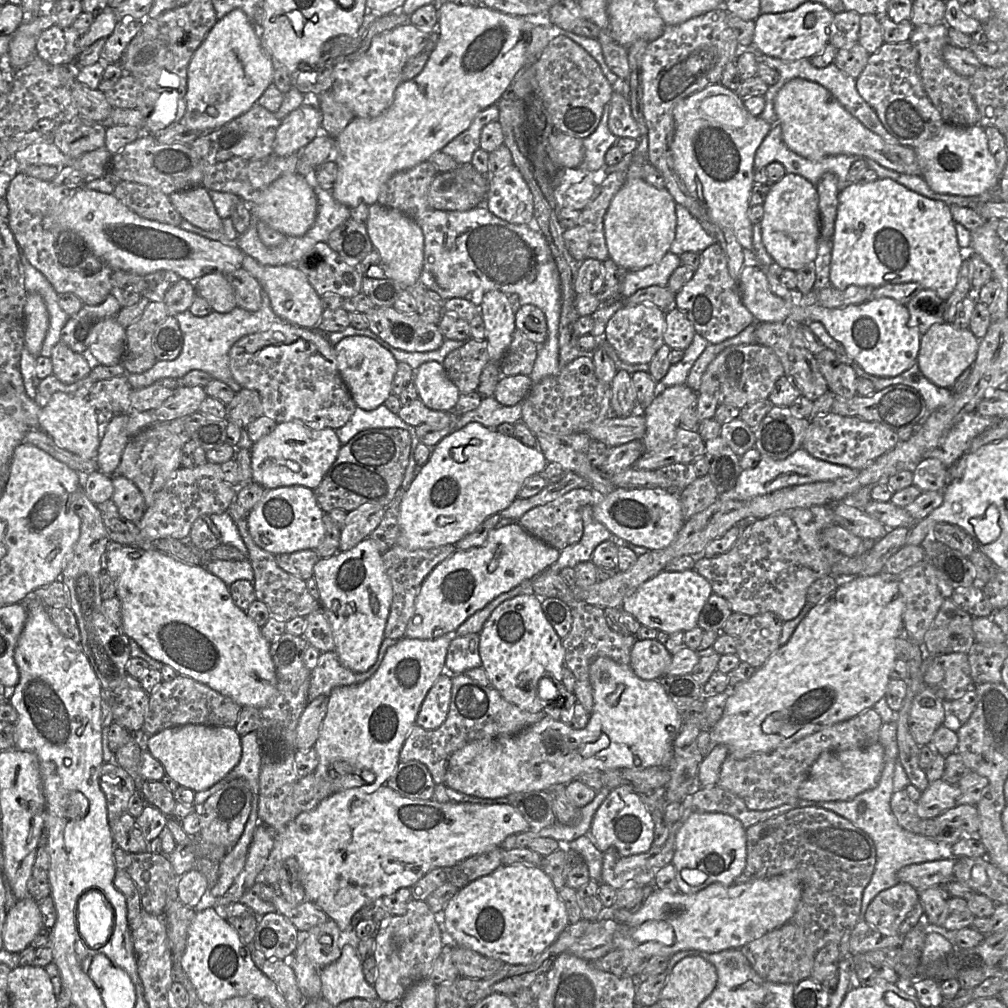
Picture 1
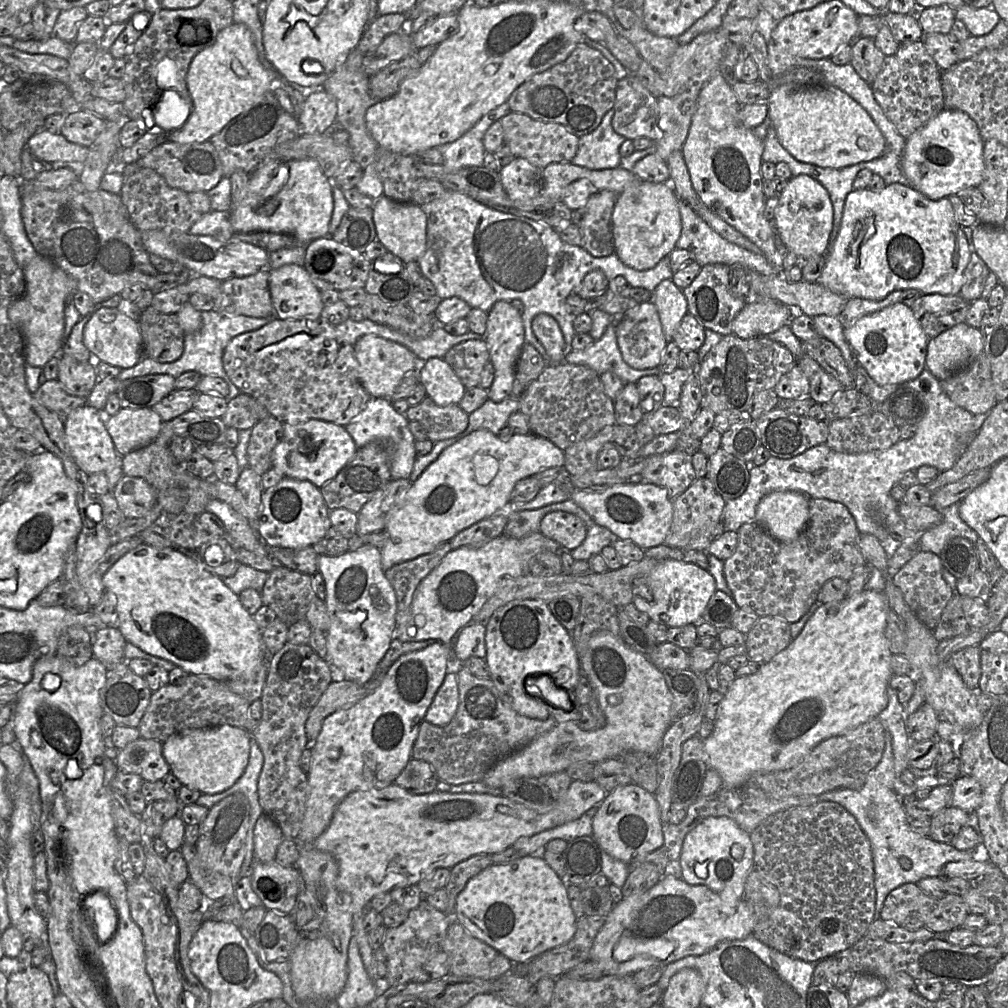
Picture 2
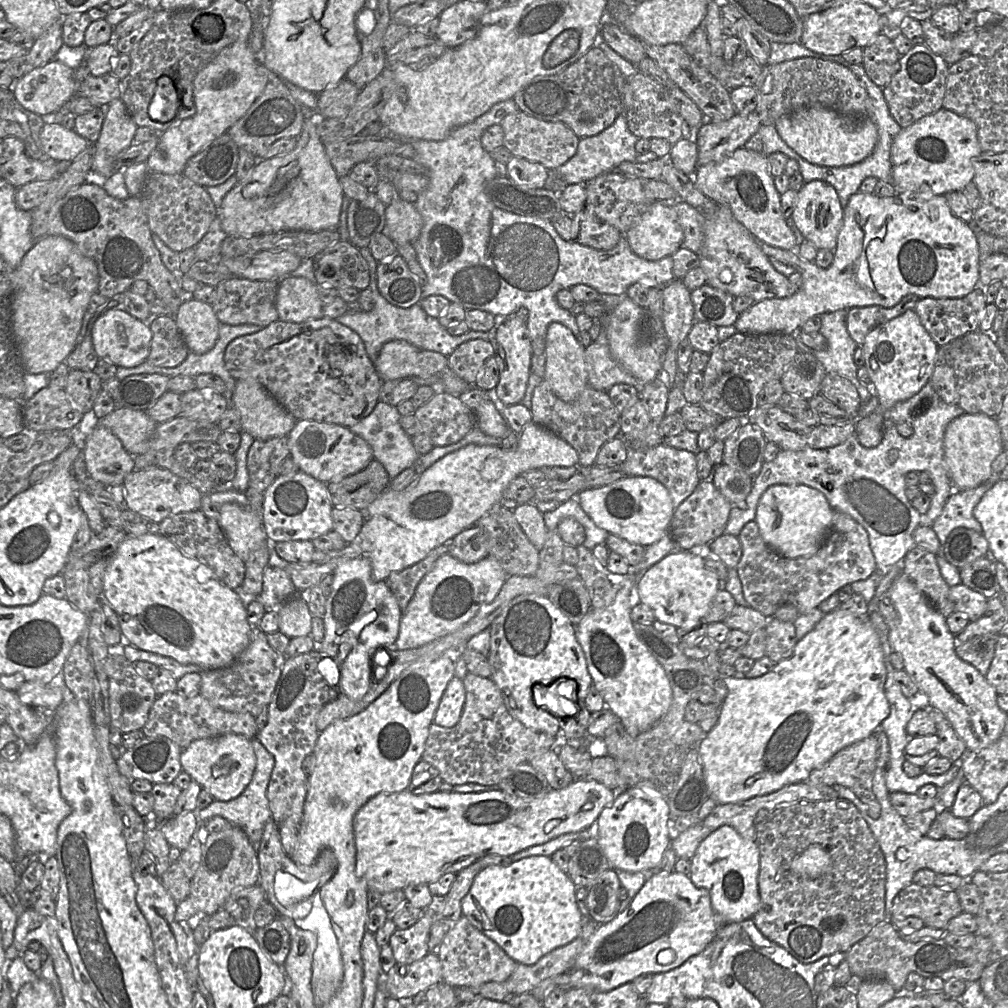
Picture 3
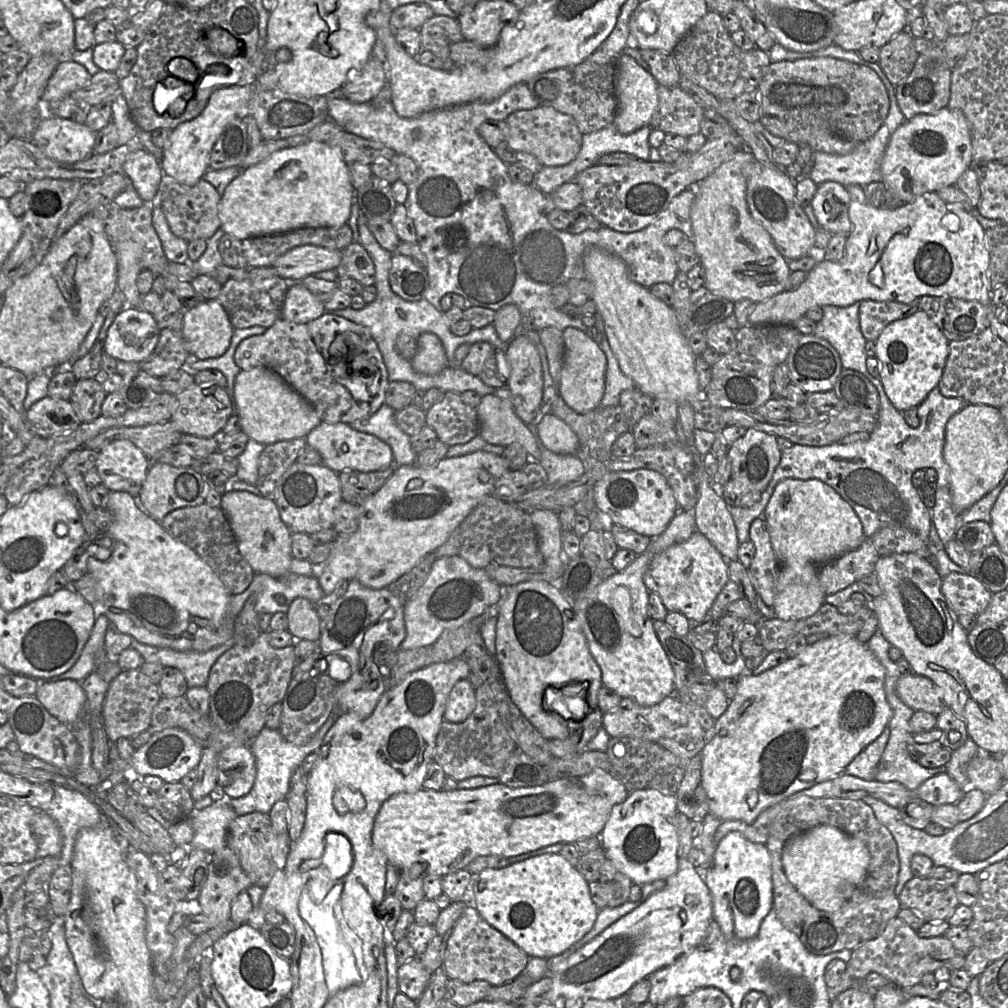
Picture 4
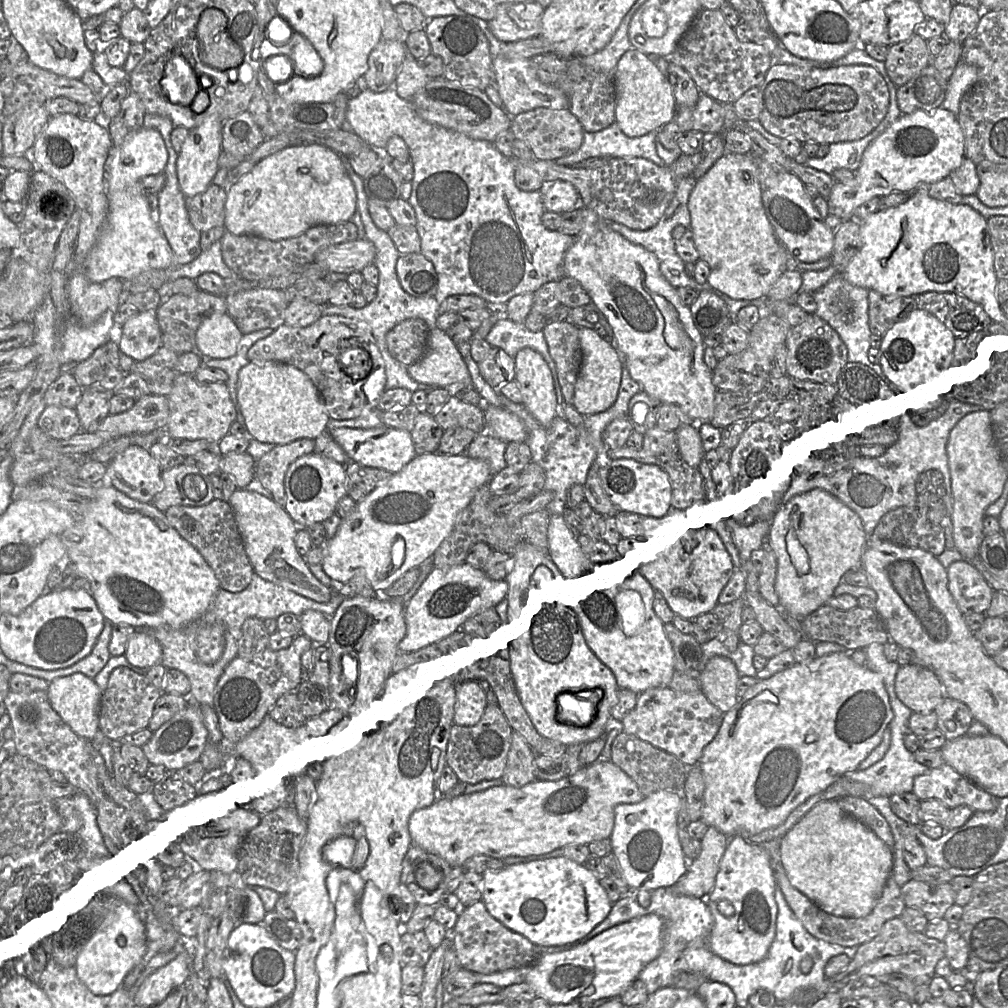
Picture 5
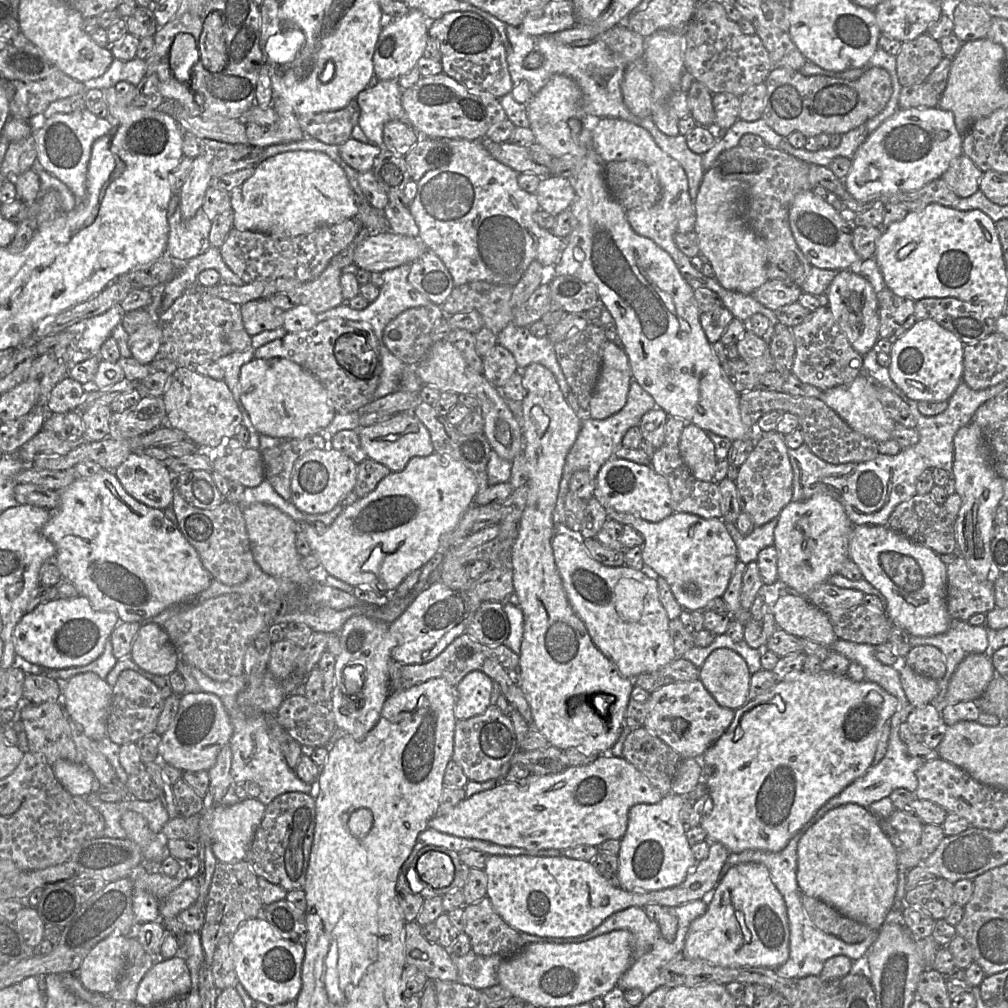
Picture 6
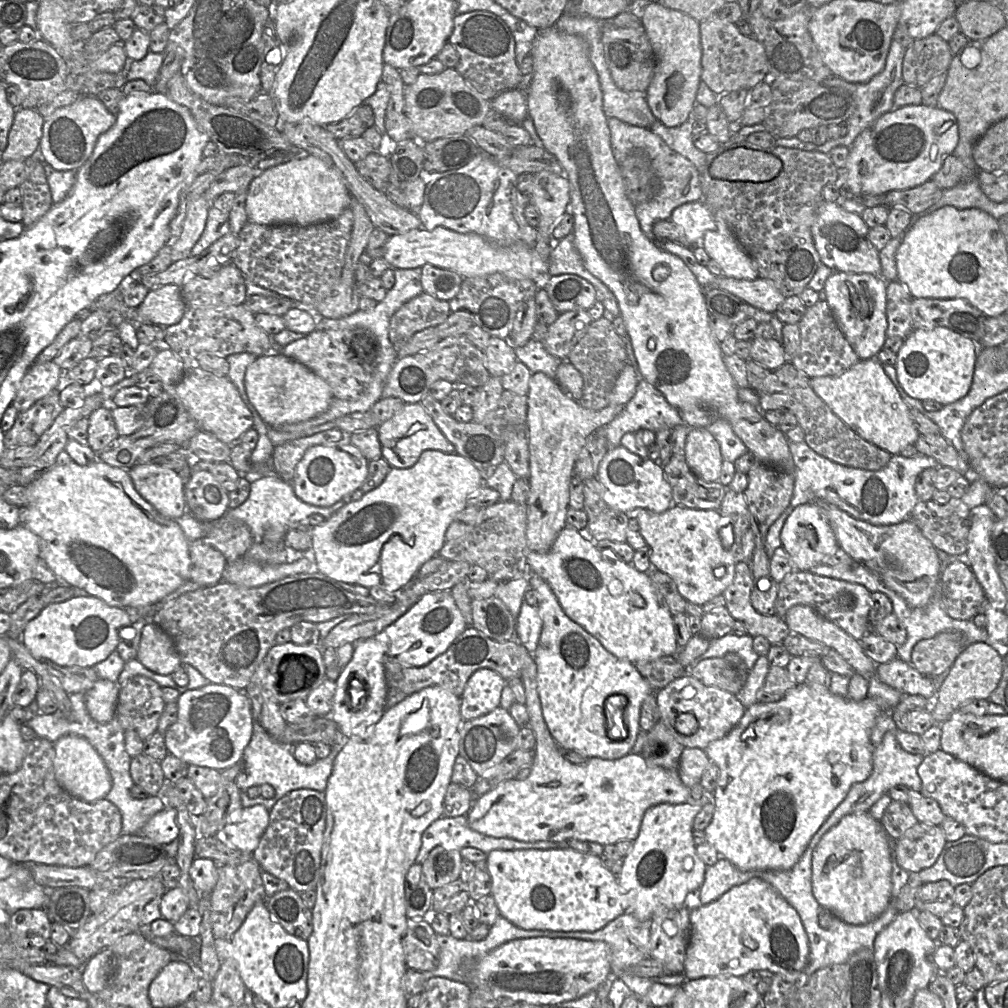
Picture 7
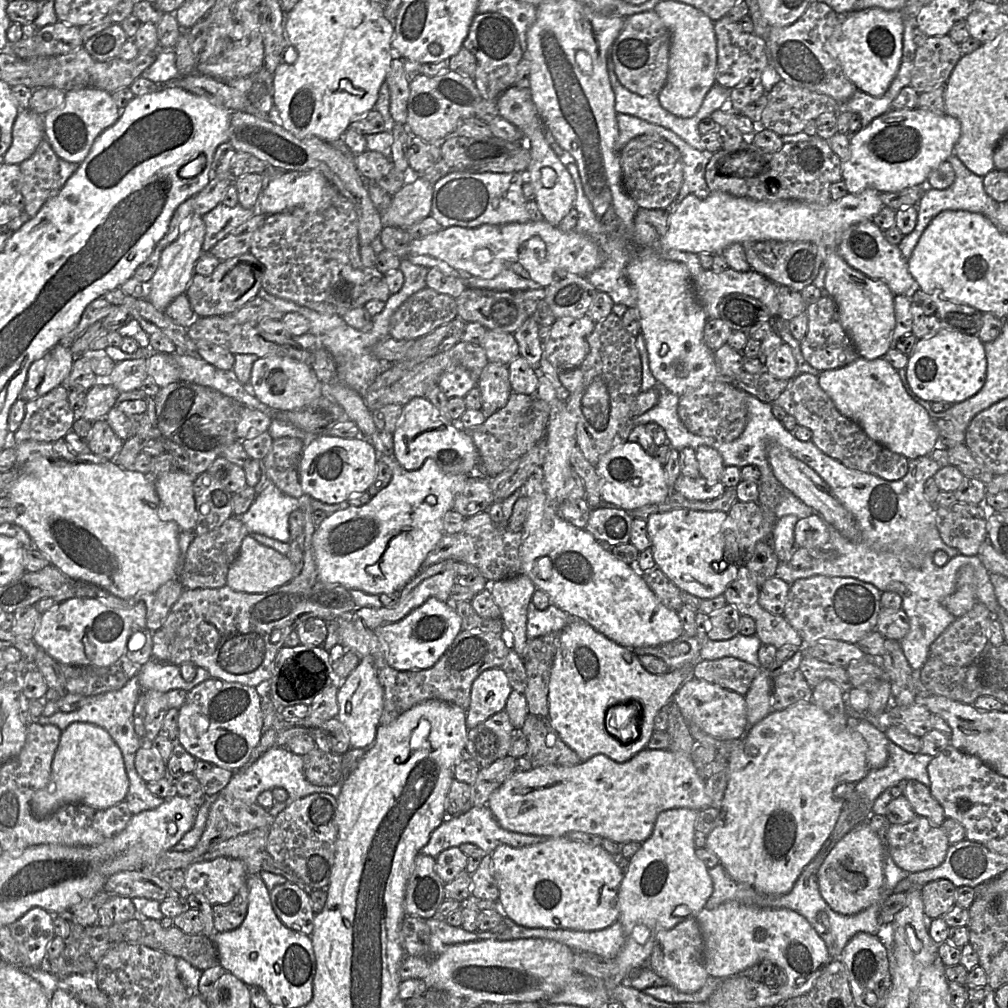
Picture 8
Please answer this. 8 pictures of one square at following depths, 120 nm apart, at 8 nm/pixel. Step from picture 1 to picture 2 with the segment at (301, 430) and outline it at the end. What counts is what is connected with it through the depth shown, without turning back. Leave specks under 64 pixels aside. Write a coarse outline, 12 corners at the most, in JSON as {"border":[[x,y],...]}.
{"border":[[284,425],[272,468],[321,488],[357,450],[345,426]]}

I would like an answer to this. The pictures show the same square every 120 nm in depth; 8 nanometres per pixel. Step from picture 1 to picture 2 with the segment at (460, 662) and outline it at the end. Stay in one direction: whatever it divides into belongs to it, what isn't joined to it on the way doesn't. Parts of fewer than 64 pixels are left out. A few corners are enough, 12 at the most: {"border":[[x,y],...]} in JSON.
{"border":[[471,622],[459,631],[453,650],[464,662],[485,659],[485,625]]}

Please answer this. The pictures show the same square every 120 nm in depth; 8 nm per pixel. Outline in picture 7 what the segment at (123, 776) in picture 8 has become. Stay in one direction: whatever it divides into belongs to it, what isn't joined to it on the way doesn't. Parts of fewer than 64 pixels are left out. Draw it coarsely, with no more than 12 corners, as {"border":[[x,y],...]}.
{"border":[[84,737],[53,743],[58,784],[87,802],[112,786],[107,766]]}

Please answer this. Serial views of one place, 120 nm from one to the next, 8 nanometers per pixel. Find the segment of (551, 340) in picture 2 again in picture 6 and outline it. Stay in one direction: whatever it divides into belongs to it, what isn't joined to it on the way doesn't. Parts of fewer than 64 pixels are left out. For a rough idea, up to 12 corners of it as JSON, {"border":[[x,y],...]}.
{"border":[[611,341],[590,399],[590,418],[626,404],[632,371]]}

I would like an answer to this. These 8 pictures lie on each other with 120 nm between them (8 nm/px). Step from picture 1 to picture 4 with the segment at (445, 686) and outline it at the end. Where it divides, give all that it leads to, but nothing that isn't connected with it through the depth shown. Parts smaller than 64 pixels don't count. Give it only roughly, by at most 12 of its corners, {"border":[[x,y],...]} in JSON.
{"border":[[468,679],[450,692],[444,721],[465,721],[476,707]]}

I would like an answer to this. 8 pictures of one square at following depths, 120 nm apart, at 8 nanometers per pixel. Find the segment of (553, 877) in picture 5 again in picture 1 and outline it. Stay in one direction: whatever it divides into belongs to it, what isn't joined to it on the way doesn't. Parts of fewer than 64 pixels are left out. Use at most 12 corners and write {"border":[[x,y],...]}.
{"border":[[501,865],[443,909],[455,944],[505,964],[568,926],[541,867]]}

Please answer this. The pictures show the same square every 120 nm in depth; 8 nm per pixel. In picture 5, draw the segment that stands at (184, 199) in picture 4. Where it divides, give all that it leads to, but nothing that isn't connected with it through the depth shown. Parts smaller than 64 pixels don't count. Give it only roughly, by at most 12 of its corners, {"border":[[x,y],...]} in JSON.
{"border":[[210,184],[185,207],[200,233],[224,226],[227,188]]}

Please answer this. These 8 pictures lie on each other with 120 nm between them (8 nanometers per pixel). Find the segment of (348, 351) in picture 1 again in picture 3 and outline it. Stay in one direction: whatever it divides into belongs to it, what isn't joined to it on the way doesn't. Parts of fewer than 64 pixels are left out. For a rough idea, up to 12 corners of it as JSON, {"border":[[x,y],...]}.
{"border":[[386,342],[374,365],[383,382],[430,378],[447,356]]}

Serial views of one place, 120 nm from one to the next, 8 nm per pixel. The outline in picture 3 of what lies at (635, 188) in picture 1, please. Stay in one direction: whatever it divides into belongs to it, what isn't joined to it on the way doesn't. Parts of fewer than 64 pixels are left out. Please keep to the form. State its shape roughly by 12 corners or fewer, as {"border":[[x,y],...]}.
{"border":[[654,201],[625,233],[657,261],[684,239],[672,202]]}

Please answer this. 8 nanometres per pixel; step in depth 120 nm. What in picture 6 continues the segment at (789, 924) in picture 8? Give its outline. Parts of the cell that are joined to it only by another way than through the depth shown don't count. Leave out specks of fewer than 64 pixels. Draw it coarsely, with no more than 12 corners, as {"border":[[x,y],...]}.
{"border":[[768,869],[725,873],[682,956],[776,969],[786,905]]}

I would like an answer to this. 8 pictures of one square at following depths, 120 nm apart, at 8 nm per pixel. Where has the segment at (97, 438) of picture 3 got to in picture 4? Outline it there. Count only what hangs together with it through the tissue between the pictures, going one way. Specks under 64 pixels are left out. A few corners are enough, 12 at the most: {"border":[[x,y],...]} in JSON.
{"border":[[133,442],[98,450],[110,491],[138,496],[151,460]]}

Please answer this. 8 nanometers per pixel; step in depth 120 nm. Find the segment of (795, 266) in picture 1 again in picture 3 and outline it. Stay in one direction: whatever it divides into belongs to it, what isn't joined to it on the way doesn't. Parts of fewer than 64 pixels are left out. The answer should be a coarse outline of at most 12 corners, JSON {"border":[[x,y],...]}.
{"border":[[835,188],[797,190],[791,226],[817,249],[834,250],[844,209]]}

